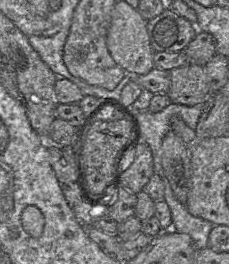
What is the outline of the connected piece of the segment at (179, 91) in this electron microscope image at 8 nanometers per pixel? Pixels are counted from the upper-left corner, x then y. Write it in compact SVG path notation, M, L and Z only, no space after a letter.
M186 64L169 71L167 92L171 102L185 106L204 105L211 96L208 77L203 66Z

